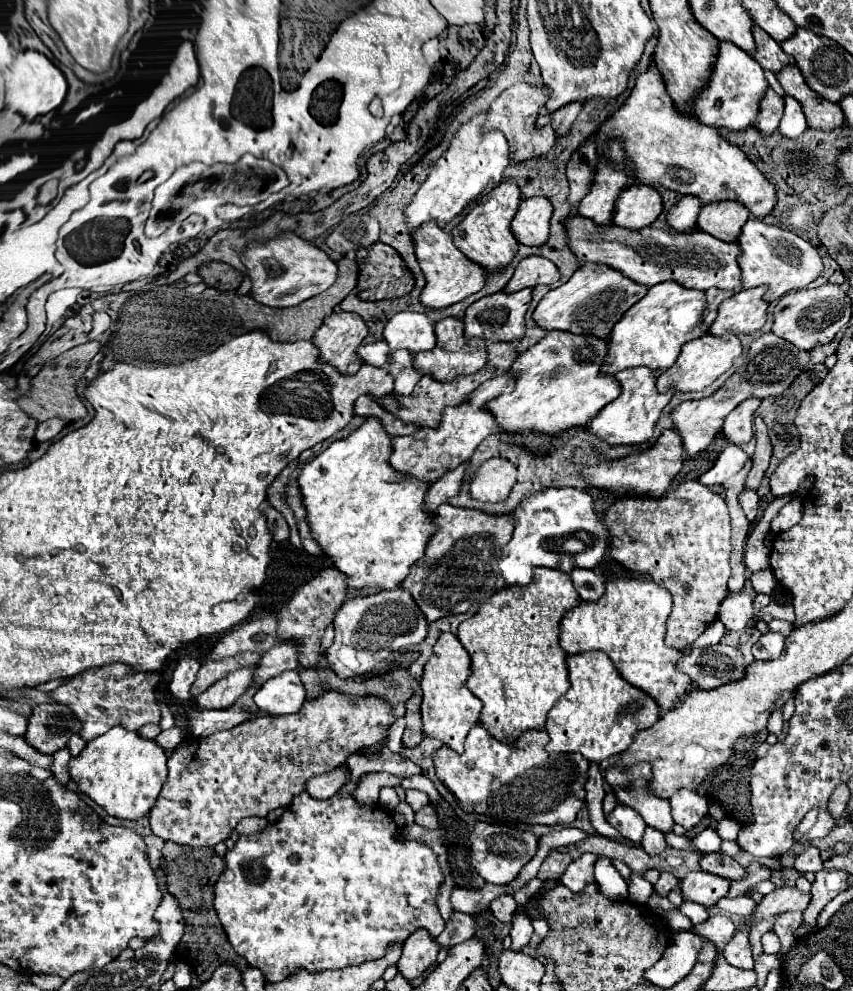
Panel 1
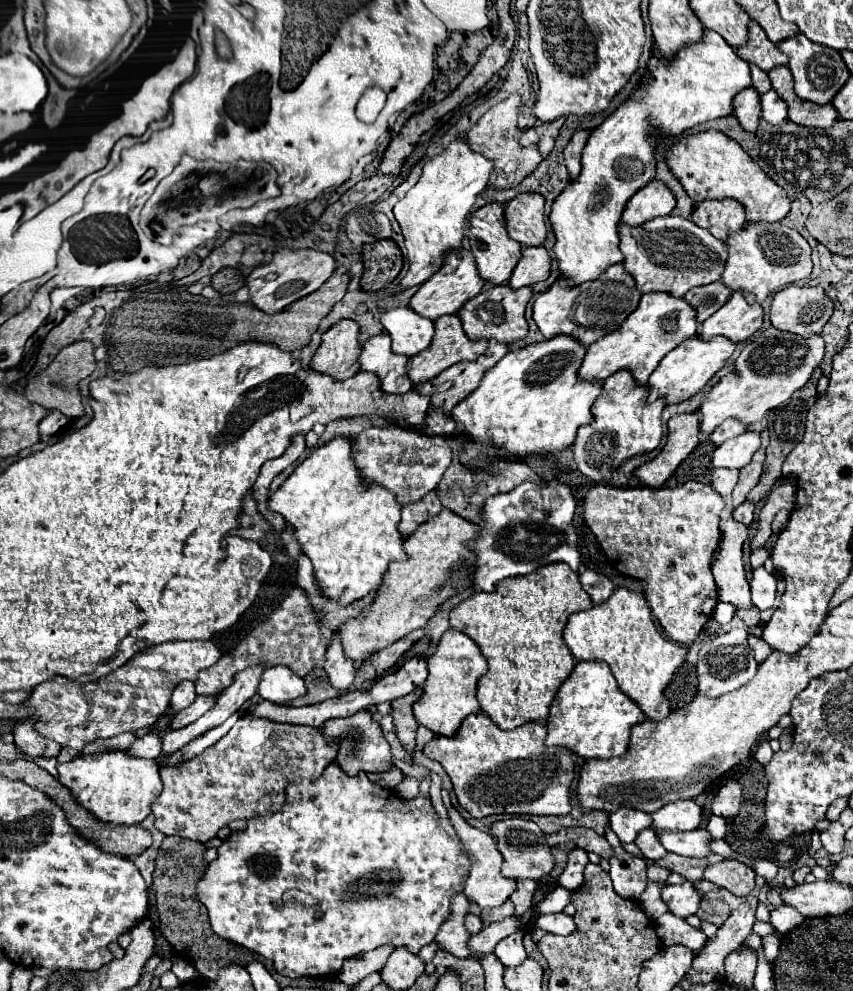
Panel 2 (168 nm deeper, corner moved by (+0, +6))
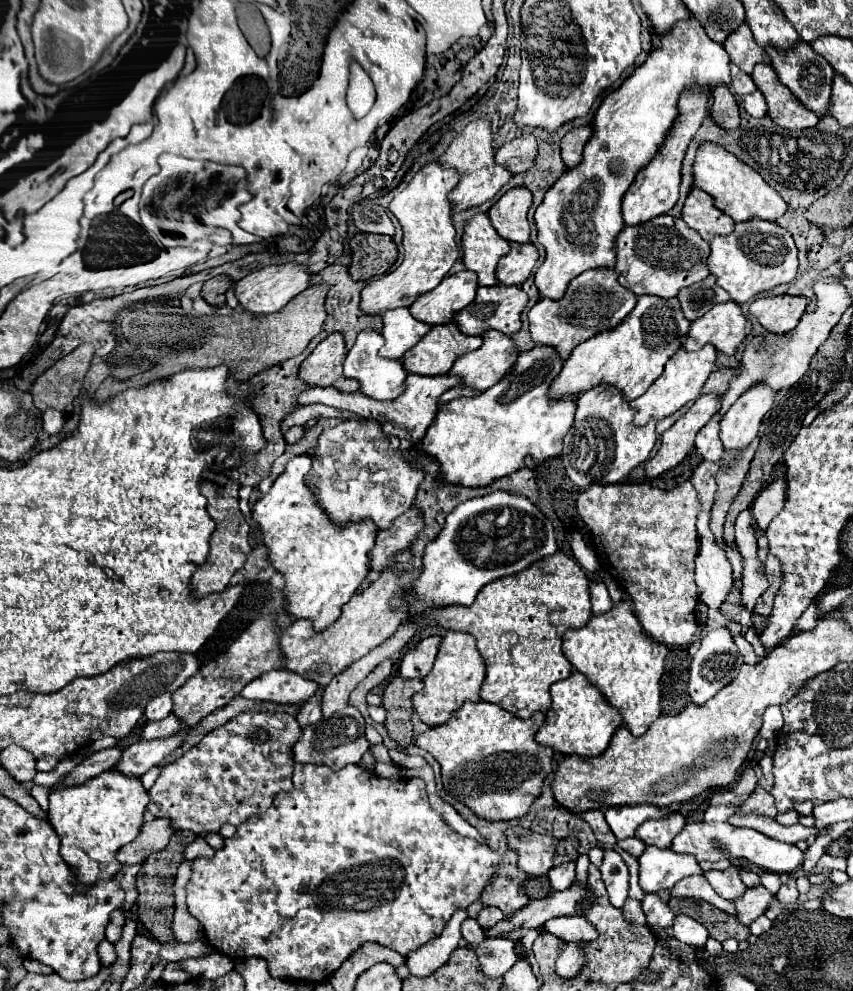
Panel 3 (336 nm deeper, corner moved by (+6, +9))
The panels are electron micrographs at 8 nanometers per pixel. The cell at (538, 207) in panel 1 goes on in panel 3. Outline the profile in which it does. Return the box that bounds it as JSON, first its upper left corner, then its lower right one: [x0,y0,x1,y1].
[489,188,533,242]

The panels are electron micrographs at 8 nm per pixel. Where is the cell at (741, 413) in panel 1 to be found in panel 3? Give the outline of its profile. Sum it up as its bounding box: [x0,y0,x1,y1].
[695,416,723,462]

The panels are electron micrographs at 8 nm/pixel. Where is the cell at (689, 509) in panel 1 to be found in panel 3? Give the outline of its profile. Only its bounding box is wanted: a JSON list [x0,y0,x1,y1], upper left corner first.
[577,482,701,646]

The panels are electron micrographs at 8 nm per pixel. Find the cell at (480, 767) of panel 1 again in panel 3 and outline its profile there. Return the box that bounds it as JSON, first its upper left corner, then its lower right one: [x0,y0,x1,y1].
[415,702,553,820]

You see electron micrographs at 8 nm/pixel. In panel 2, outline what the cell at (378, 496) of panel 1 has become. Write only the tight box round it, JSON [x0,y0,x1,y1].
[269,437,407,607]

